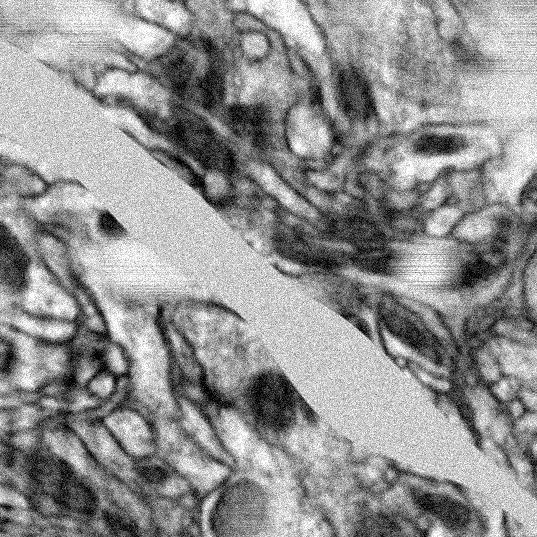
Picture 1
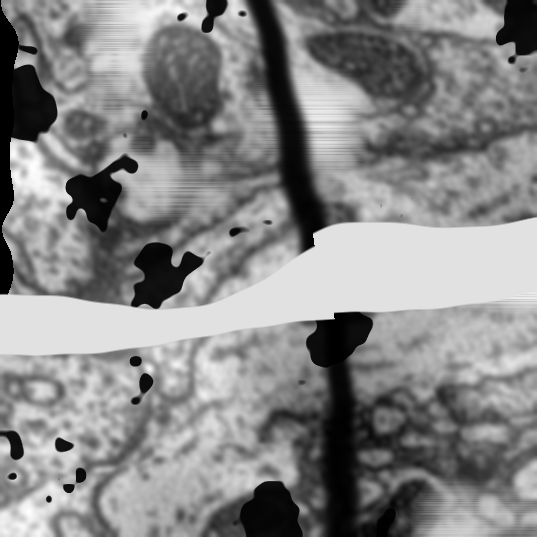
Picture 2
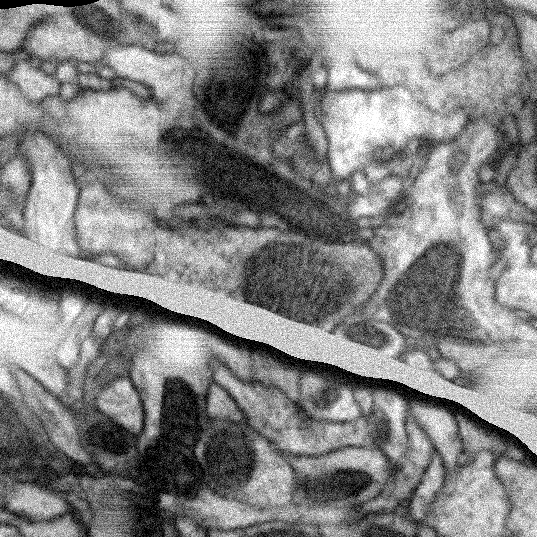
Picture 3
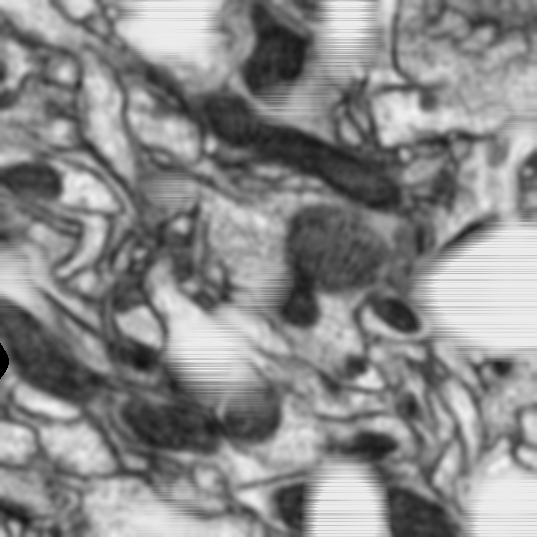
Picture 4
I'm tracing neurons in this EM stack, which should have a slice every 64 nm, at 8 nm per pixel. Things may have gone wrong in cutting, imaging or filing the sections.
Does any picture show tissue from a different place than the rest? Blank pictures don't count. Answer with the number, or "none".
2

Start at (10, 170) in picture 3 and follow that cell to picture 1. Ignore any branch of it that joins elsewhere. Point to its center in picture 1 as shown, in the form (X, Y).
(29, 183)

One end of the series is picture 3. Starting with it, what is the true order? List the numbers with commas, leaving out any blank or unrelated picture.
3, 4, 1

